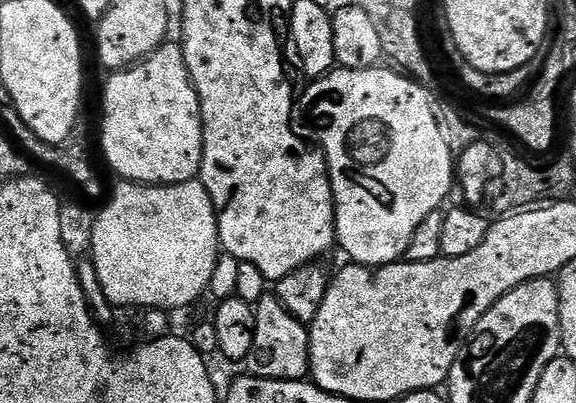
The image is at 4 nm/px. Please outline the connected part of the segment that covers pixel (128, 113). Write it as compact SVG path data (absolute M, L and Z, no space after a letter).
M164 44L142 62L136 62L126 70L116 70L108 78L111 79L103 86L103 154L107 157L108 164L120 174L118 177L128 182L141 182L145 186L172 186L192 181L198 175L199 165L203 159L203 117L199 111L199 97L195 85L191 82L189 68L185 64L182 45Z

